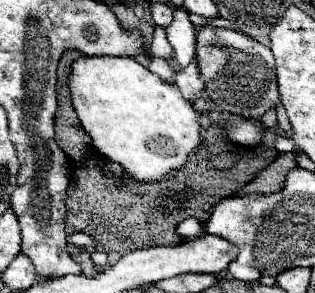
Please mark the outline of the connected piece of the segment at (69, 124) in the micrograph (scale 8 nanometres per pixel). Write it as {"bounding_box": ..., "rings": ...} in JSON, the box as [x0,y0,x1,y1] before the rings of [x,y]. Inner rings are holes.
{"bounding_box":[55,52,91,162],"rings":[[[67,52],[59,60],[57,66],[57,118],[55,118],[55,142],[67,152],[73,162],[81,162],[81,158],[91,156],[85,152],[85,146],[91,144],[91,138],[83,134],[79,120],[75,118],[75,110],[71,106],[71,96],[67,90],[67,76],[71,72],[73,58],[79,58],[79,52]]]}

